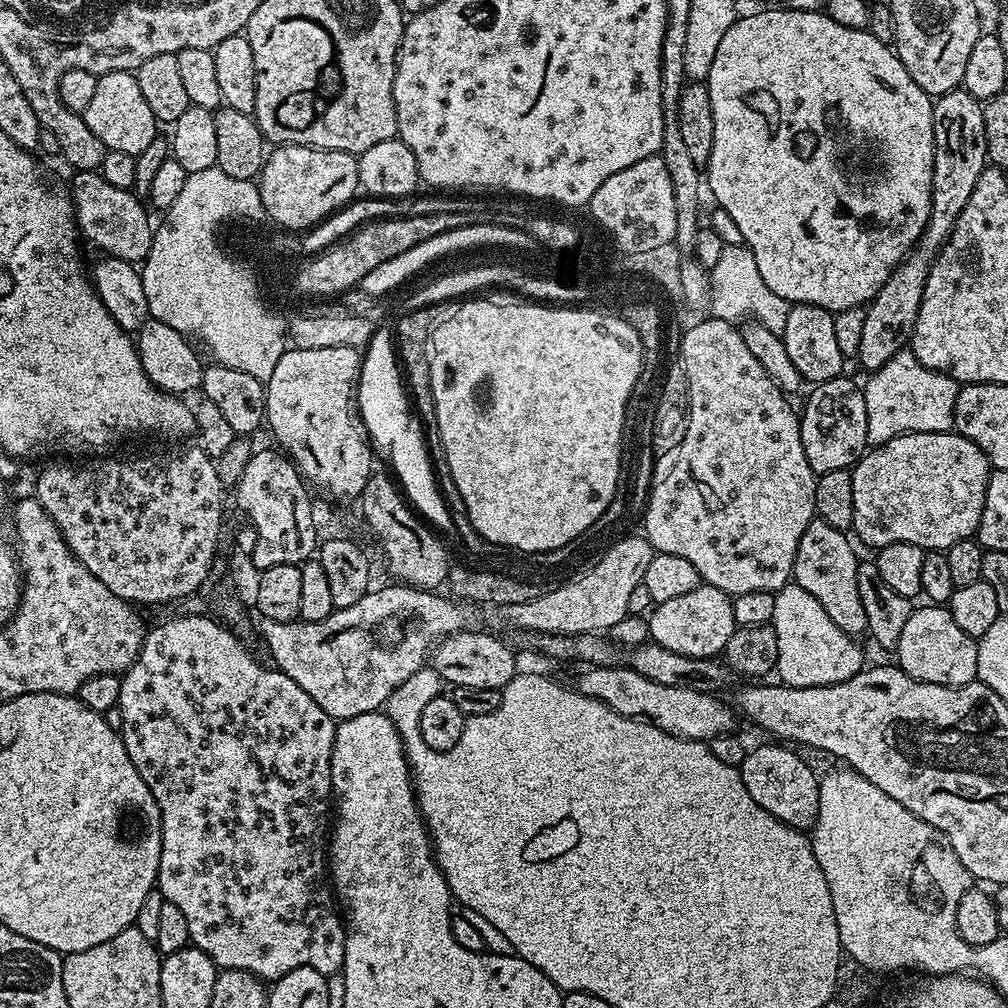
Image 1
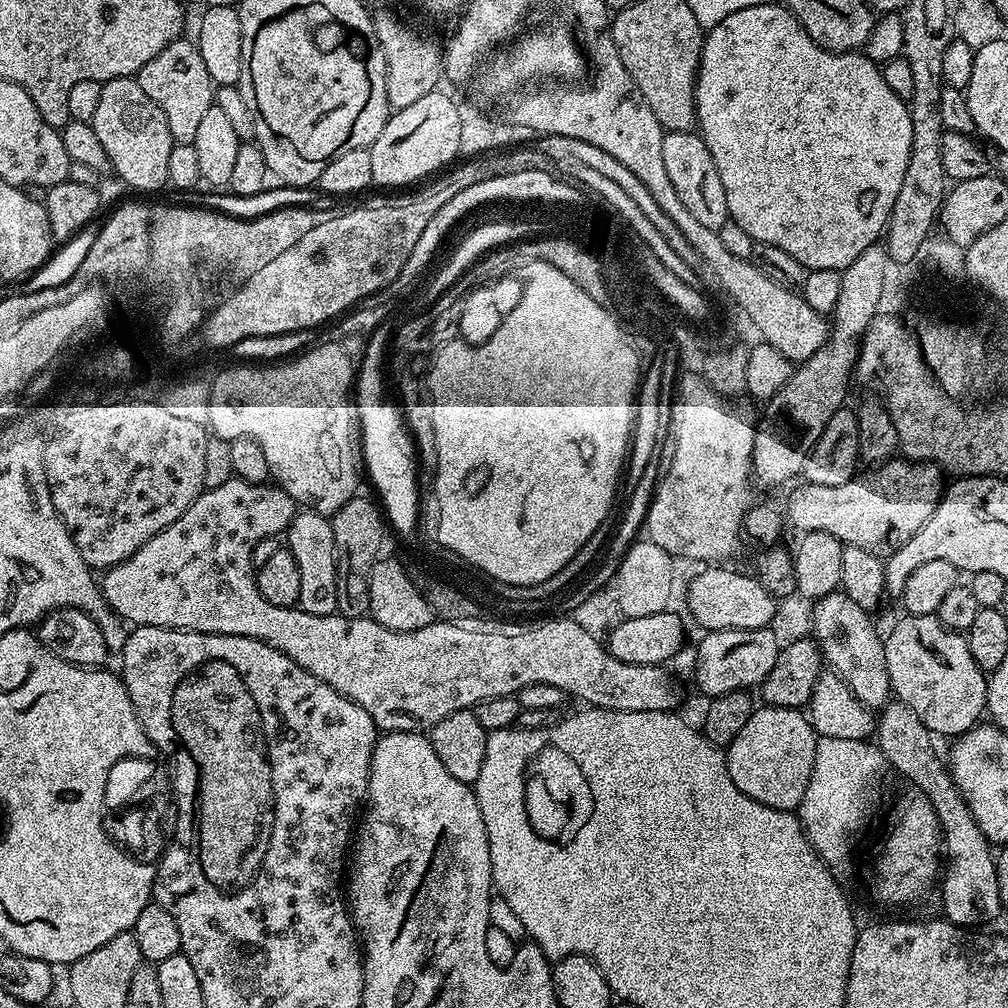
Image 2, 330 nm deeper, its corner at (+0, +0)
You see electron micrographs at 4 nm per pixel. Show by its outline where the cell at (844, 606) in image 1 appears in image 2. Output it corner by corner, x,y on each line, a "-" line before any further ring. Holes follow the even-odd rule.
889,702
879,709
874,724
874,740
884,755
887,767
897,768
912,783
909,785
932,803
934,814
938,814
940,819
942,848
946,853
946,867
938,888
940,900
944,903
943,919
961,928
971,929
983,925
980,923
984,916
1001,915
993,845
982,834
963,794
952,781
952,773
942,763
941,757
940,760
936,757
936,748
932,745
933,733
929,732
922,718
910,710
910,706

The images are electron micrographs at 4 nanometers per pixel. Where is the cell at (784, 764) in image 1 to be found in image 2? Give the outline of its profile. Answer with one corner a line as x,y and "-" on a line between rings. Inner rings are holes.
757,707
746,726
738,730
738,738
726,748
734,786
738,786
742,794
754,798
754,802
787,812
799,809
814,770
817,739
811,720
801,709

